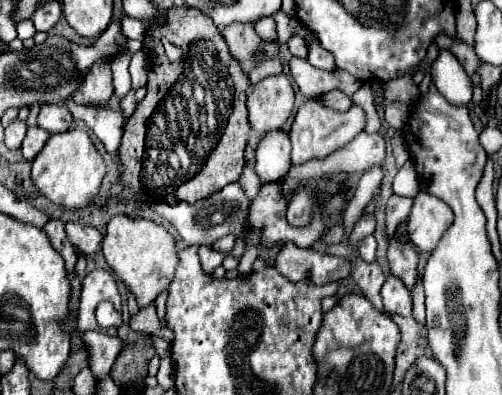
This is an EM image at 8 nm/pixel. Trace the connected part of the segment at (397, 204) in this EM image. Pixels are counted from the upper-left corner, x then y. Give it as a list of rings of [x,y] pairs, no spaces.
[[[393,194],[389,198],[389,202],[387,202],[387,236],[393,236],[397,224],[409,216],[411,206],[413,206],[413,198],[405,198],[399,194]]]

